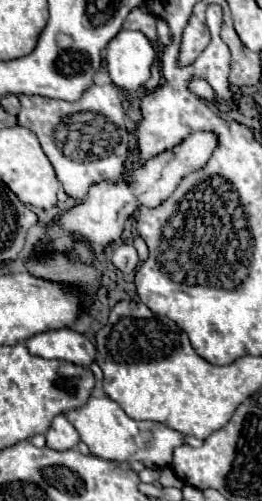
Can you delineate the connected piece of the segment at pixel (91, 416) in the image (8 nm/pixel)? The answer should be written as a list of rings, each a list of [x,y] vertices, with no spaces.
[[[90,397],[86,405],[68,411],[66,419],[76,427],[80,439],[88,445],[90,453],[110,461],[126,461],[131,469],[139,473],[146,467],[166,467],[172,461],[172,451],[182,445],[182,433],[152,421],[130,419],[120,405],[108,397]]]

